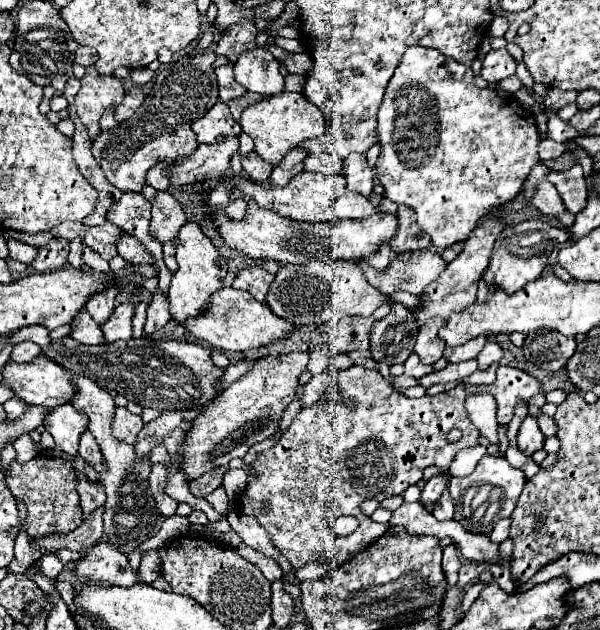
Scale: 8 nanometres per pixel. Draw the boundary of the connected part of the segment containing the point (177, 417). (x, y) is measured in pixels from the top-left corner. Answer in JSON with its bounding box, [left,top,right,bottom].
[136,408,204,458]

